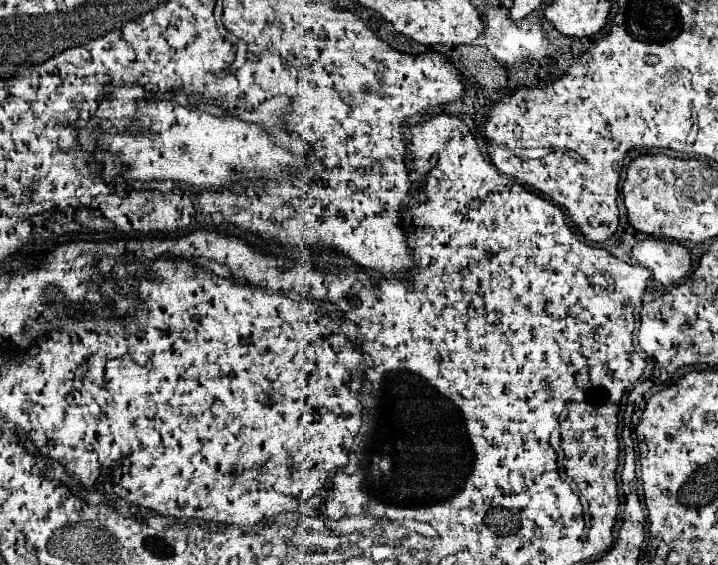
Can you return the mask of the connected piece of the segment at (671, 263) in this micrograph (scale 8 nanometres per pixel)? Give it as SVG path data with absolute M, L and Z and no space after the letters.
M648 237L639 240L632 248L632 253L640 265L646 266L654 280L660 282L662 286L676 284L692 268L688 248L668 238Z

